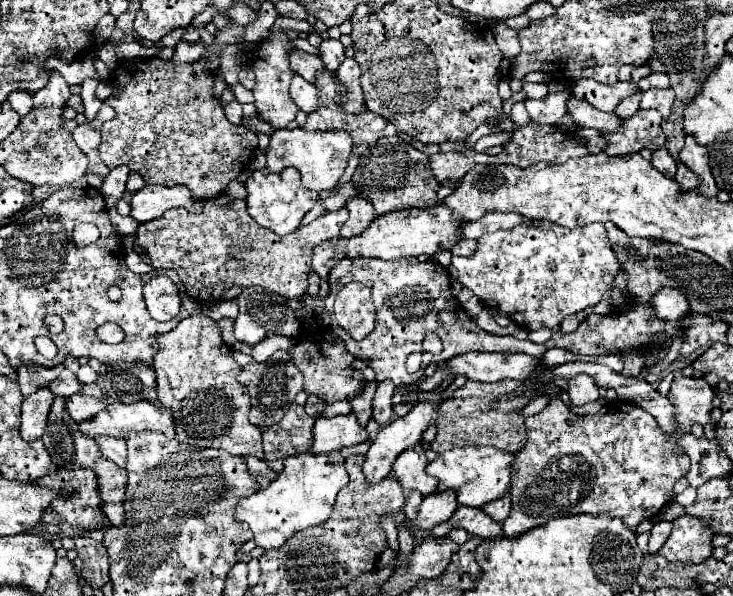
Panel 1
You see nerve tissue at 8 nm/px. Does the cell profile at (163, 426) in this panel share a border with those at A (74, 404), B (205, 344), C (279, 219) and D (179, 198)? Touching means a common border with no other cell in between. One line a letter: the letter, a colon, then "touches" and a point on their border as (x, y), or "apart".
A: touches (97, 414)
B: touches (172, 416)
C: apart
D: apart

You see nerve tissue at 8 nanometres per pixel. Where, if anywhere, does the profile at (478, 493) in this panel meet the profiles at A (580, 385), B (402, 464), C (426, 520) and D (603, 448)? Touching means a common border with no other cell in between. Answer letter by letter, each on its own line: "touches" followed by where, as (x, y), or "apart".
A: apart
B: touches (432, 475)
C: touches (453, 489)
D: touches (512, 473)

